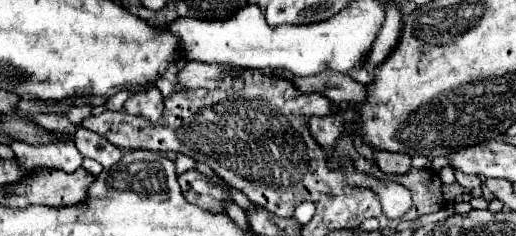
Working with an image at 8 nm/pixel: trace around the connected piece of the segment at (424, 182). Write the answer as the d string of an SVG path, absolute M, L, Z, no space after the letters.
M410 168L408 174L396 176L394 182L406 186L412 194L412 206L402 220L416 220L424 214L438 212L444 206L442 182L438 178L438 172L434 172L434 170Z

